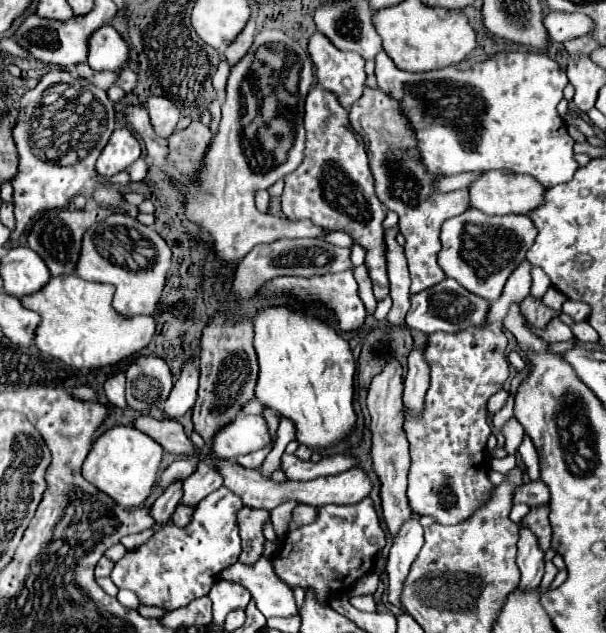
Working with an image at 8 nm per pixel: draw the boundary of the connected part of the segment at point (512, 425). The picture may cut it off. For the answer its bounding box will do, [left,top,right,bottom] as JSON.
[500,416,524,454]

